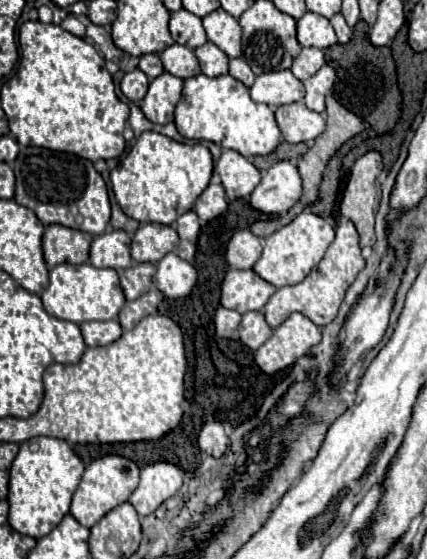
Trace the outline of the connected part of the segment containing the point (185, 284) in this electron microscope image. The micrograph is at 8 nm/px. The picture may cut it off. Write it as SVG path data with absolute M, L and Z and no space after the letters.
M170 252L158 262L154 284L168 298L186 298L196 284L196 270L186 260Z

